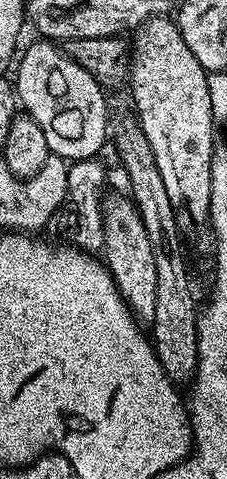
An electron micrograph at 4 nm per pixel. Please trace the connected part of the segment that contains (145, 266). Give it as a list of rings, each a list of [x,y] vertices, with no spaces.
[[[109,196],[103,202],[103,261],[129,309],[132,310],[134,318],[149,324],[155,316],[155,288],[159,277],[155,273],[155,252],[151,252],[151,239],[147,237],[147,228],[143,228],[143,220],[139,216],[136,204],[132,197],[124,197]]]

